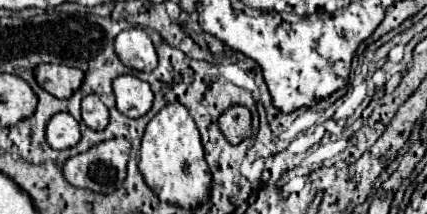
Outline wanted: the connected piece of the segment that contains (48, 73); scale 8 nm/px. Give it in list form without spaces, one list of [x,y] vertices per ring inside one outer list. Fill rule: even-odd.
[[[39,65],[35,75],[37,83],[57,99],[71,97],[85,79],[85,73],[81,69],[67,65]]]

